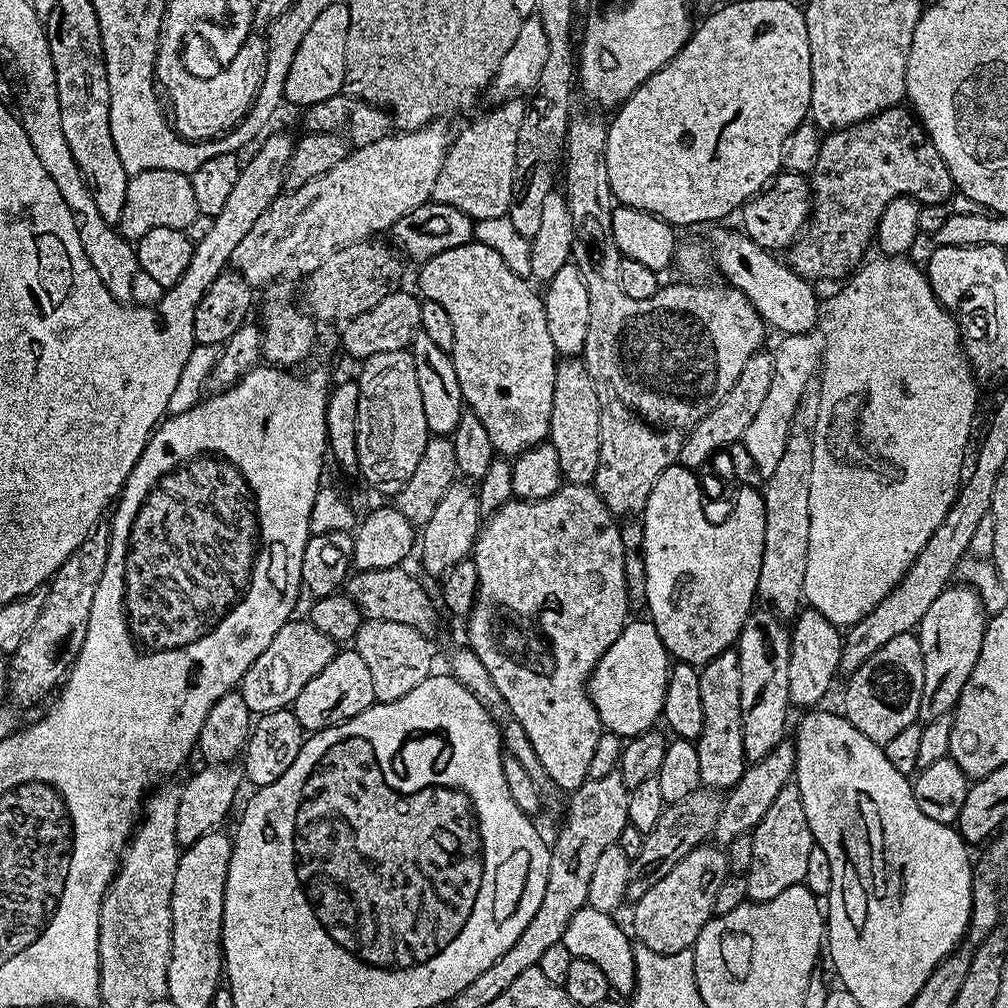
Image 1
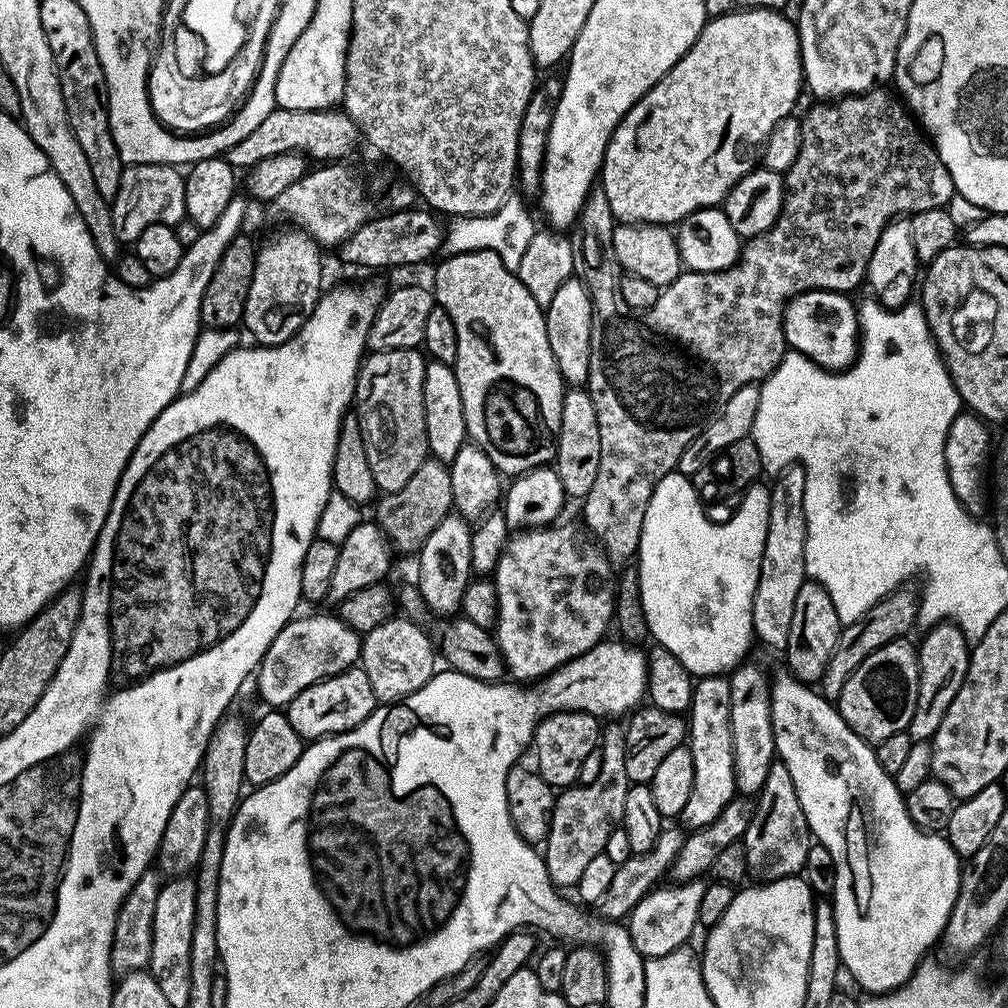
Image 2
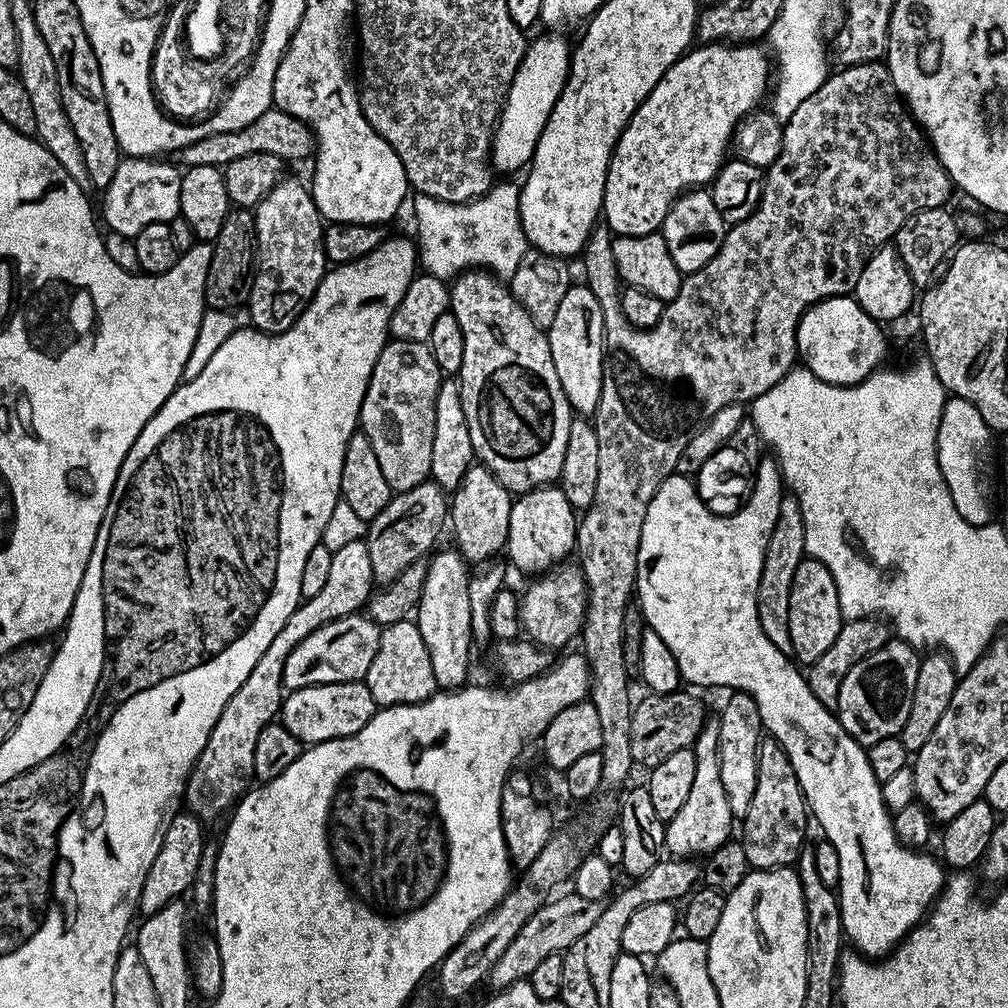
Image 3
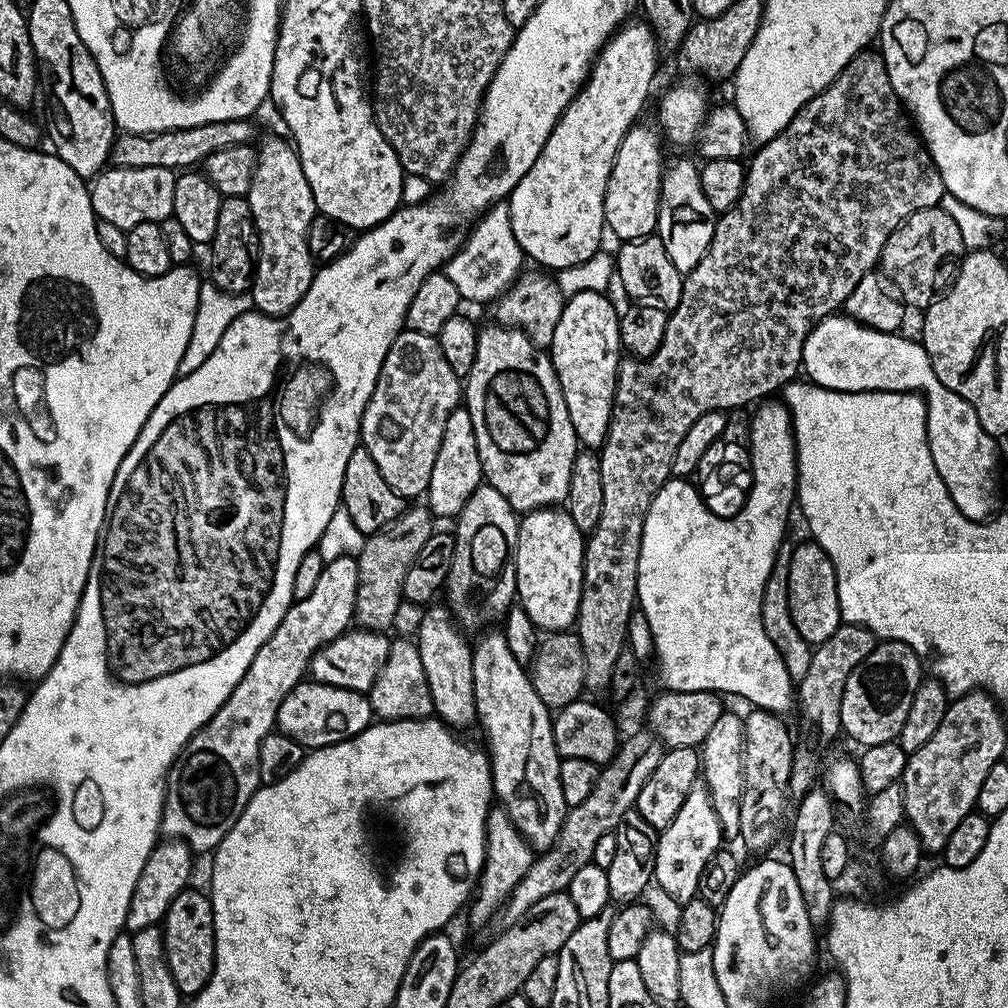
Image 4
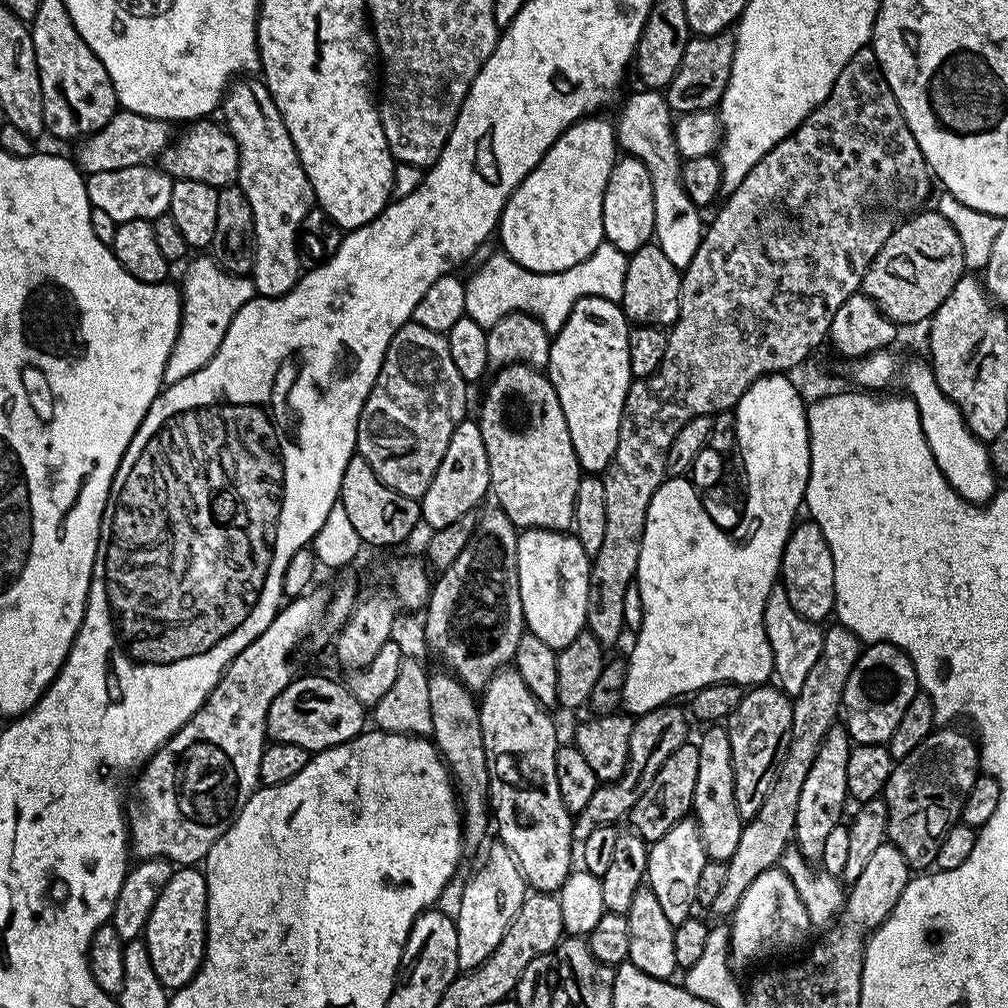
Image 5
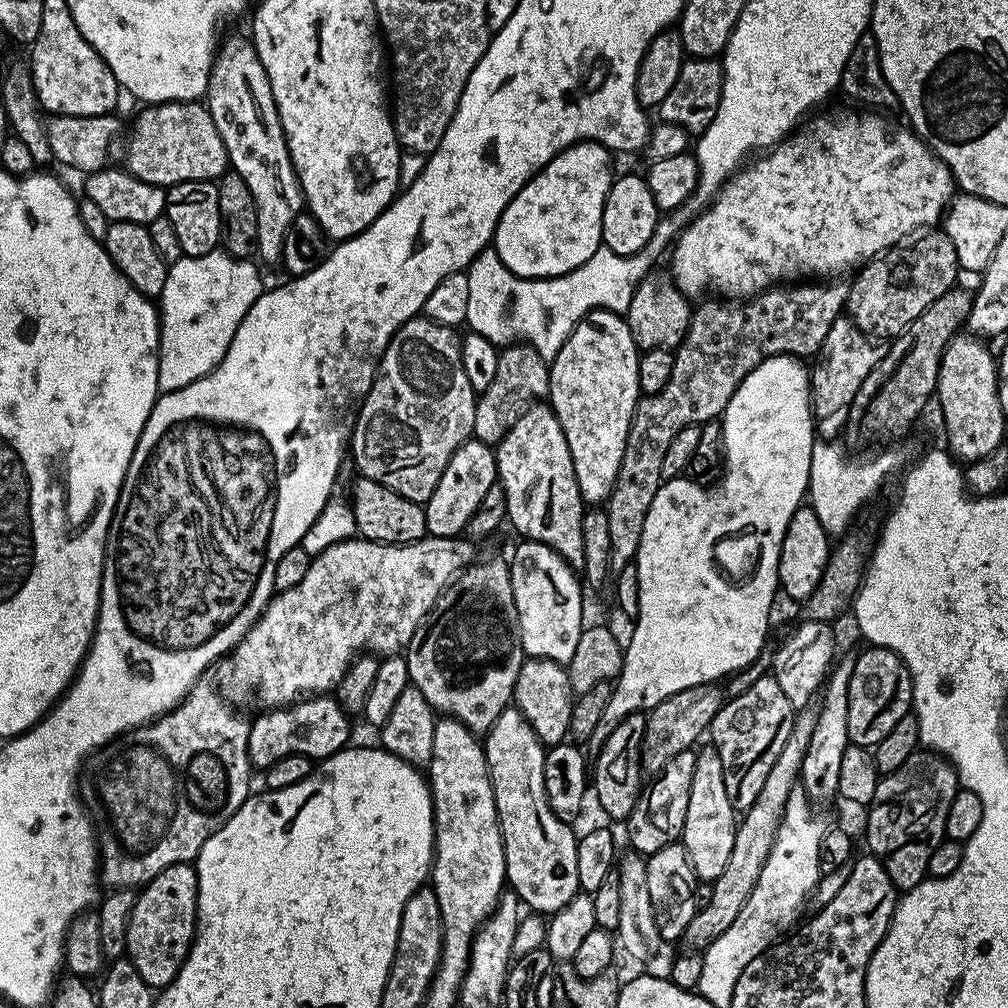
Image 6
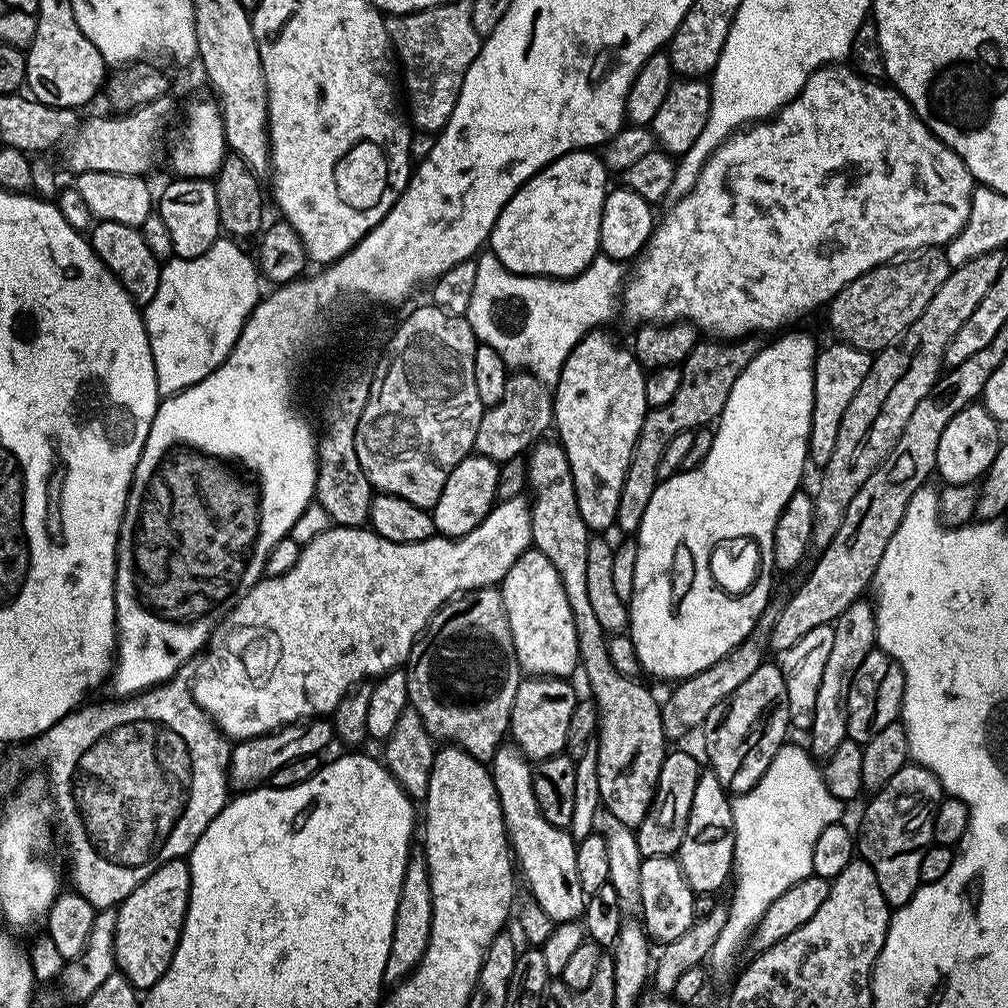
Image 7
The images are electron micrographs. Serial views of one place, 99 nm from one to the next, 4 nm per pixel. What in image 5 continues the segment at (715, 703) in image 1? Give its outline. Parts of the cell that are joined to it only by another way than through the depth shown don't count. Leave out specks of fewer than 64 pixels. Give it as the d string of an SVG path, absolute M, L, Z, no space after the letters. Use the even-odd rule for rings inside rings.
M695 819L680 820L670 830L666 830L662 838L651 841L646 884L662 906L667 921L674 926L686 922L693 915L692 907L698 904L698 878L701 877L705 861L704 843Z

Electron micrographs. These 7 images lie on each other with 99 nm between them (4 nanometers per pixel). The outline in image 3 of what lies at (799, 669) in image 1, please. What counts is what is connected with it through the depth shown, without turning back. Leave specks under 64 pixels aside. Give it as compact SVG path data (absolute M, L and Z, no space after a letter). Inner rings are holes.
M805 558L798 562L798 570L794 570L794 586L790 586L791 655L804 666L818 662L818 658L830 650L834 638L838 638L841 623L838 586L834 582L834 574L830 574L828 567L820 560Z

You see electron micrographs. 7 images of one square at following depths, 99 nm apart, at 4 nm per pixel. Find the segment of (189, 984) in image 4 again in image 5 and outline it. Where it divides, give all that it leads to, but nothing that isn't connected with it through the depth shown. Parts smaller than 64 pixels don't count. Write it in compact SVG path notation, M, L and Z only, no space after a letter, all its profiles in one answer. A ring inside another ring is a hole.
M180 866L166 886L160 888L154 908L142 933L154 974L169 990L184 988L196 976L204 961L204 943L208 937L208 887L203 871L196 866Z

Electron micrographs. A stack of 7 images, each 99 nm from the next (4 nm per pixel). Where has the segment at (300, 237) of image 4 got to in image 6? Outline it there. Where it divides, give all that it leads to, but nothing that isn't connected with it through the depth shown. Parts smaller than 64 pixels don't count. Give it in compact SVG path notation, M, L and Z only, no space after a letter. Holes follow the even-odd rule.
M247 35L232 36L228 41L219 45L216 60L212 64L210 70L210 78L208 79L208 91L206 93L206 106L210 110L210 118L214 118L214 126L218 126L218 134L222 134L222 146L226 146L228 151L228 162L231 171L237 172L242 178L242 182L246 182L246 186L250 186L250 194L254 194L254 206L258 206L258 246L256 247L259 259L264 259L268 264L279 265L281 263L280 255L282 254L282 246L286 234L290 230L290 226L294 222L294 218L301 215L302 209L305 207L304 194L300 190L300 179L296 176L296 168L292 165L290 158L290 150L286 142L286 134L282 130L282 122L278 114L278 106L274 102L274 94L270 90L270 78L266 74L266 70L262 66L262 62L258 58L256 48L252 45L251 39Z

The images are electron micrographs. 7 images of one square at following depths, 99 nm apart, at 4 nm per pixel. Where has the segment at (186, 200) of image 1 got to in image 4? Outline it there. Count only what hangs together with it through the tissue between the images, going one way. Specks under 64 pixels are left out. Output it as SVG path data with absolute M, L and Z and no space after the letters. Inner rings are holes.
M105 167L90 184L92 208L99 219L125 230L138 226L138 222L165 220L172 214L176 178L177 173L171 168Z

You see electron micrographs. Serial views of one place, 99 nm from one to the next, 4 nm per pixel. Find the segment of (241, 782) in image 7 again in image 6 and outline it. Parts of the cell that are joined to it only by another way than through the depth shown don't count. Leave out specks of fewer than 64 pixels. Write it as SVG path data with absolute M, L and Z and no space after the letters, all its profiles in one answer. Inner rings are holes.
M332 694L300 698L285 707L264 710L259 714L261 716L256 721L253 719L248 729L248 758L260 770L266 770L274 766L274 762L294 755L319 762L349 743L349 713Z

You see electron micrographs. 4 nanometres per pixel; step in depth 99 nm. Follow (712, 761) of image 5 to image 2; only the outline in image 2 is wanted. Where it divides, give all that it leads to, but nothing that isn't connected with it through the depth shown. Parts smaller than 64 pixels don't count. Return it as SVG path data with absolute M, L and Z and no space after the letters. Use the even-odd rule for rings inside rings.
M745 662L735 669L730 676L730 730L734 738L734 782L739 795L755 797L770 774L770 766L777 759L772 729L772 689L769 673L764 673L756 664Z

